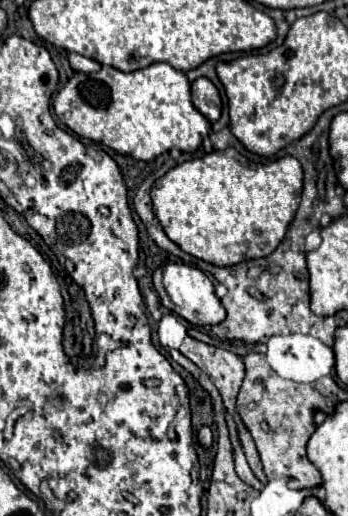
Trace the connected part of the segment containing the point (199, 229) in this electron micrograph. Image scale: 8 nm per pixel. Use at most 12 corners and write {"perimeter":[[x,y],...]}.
{"perimeter":[[227,148],[151,198],[183,252],[235,266],[275,252],[303,168]]}

